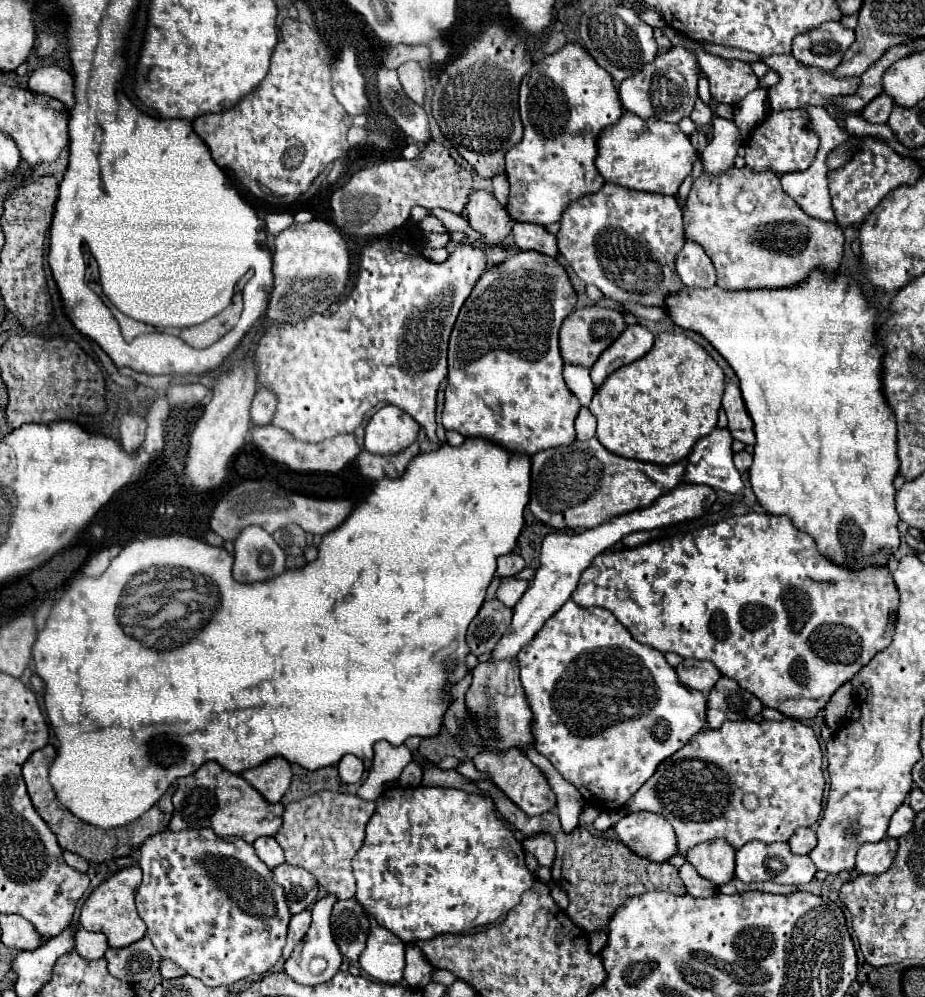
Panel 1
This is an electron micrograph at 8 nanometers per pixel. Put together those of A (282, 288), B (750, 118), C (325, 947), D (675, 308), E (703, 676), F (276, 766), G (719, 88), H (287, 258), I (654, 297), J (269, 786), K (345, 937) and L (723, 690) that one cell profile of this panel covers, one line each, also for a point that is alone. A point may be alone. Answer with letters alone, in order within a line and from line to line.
A H
B
C
D
E
F J
G
I
K
L

